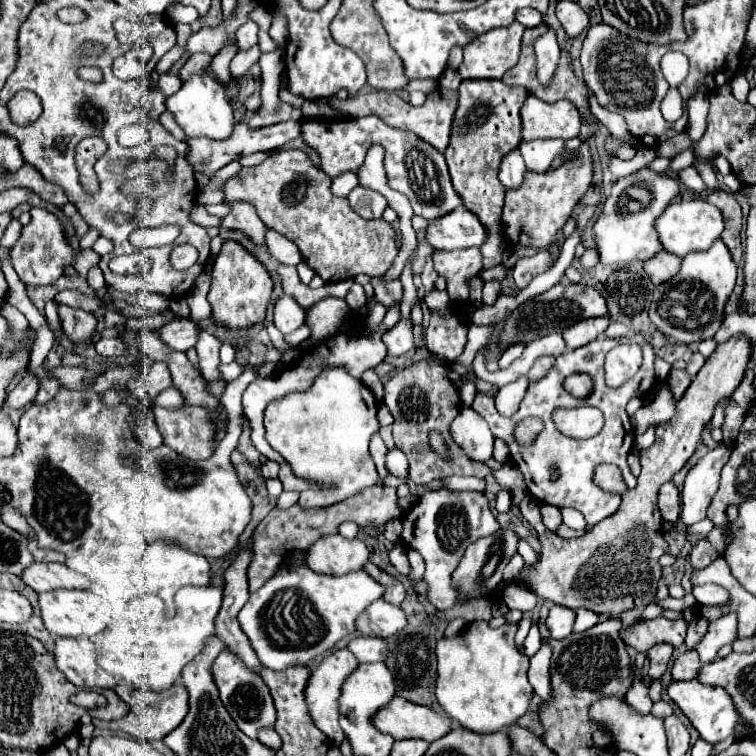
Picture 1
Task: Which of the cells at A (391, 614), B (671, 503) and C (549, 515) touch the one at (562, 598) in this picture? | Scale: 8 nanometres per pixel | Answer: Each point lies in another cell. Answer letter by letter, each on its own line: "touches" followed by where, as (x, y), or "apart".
A: apart
B: touches (657, 500)
C: touches (542, 521)

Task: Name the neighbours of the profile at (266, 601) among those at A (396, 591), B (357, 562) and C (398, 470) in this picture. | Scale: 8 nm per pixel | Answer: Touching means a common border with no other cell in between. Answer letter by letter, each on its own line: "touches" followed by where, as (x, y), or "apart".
A: touches (376, 580)
B: touches (332, 574)
C: apart

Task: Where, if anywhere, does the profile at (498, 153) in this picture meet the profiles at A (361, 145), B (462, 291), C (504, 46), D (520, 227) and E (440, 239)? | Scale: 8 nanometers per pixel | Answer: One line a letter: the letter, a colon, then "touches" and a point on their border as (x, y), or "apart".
A: touches (451, 180)
B: touches (482, 258)
C: touches (482, 78)
D: touches (501, 218)
E: touches (480, 220)

